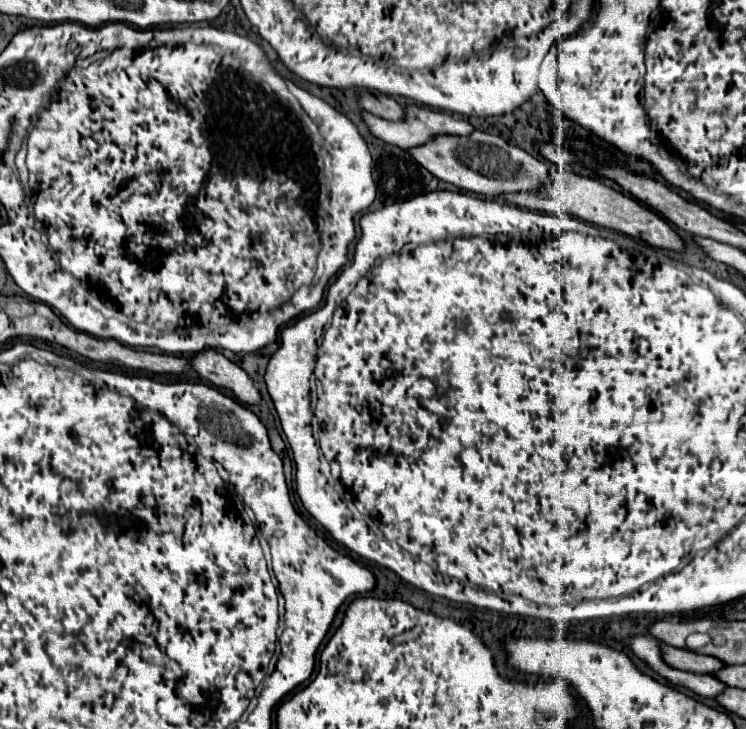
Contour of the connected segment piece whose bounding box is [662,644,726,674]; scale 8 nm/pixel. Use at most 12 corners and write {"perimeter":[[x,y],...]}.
{"perimeter":[[662,644],[664,660],[678,670],[714,674],[722,660]]}

